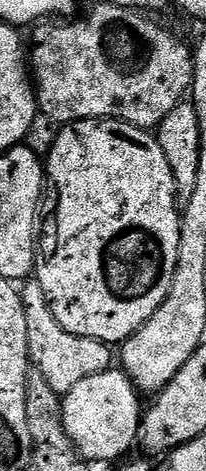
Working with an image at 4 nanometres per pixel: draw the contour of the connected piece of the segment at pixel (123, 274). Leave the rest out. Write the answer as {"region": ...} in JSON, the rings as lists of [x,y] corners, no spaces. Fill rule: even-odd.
{"region":[[[77,120],[73,124],[62,125],[55,133],[51,151],[45,156],[45,180],[49,185],[49,196],[55,205],[51,213],[41,220],[41,235],[37,240],[34,279],[47,296],[47,305],[51,308],[53,318],[69,334],[77,334],[81,338],[96,340],[108,346],[122,345],[134,332],[146,322],[157,310],[159,300],[151,297],[151,291],[159,280],[159,267],[163,264],[163,239],[167,231],[178,233],[181,219],[180,209],[175,208],[175,180],[171,177],[172,161],[160,150],[150,131],[135,128],[131,124],[122,124],[120,120]]]}

